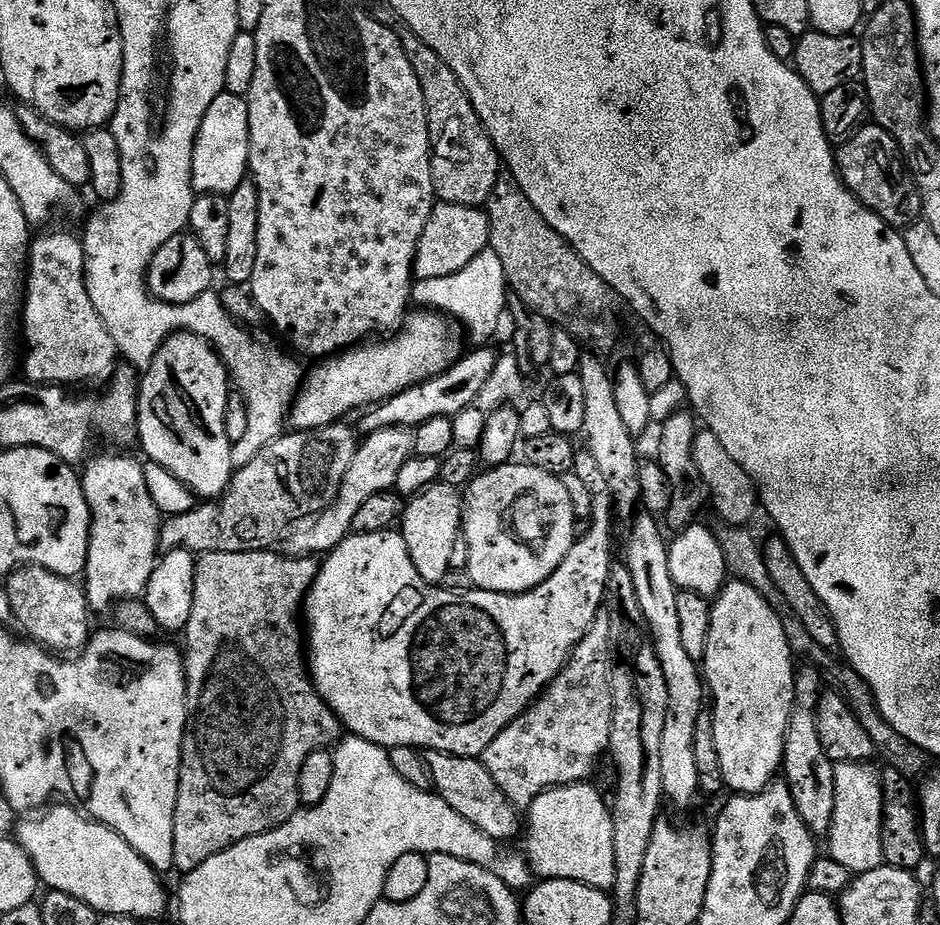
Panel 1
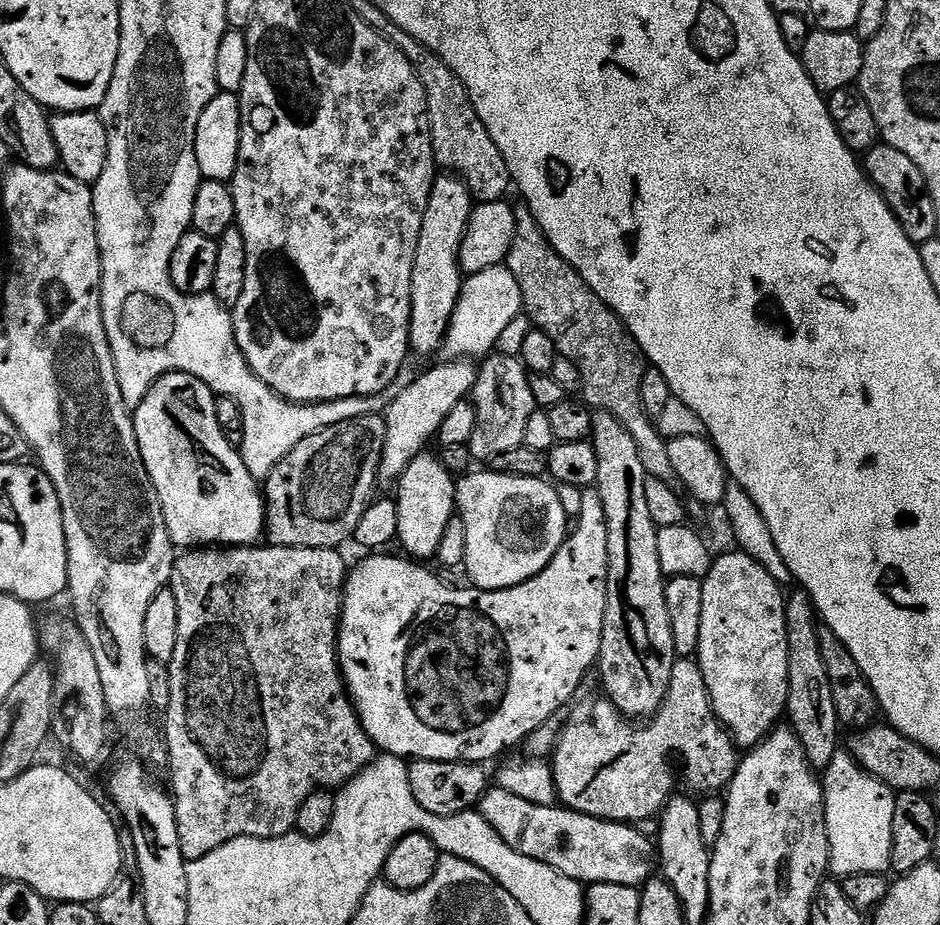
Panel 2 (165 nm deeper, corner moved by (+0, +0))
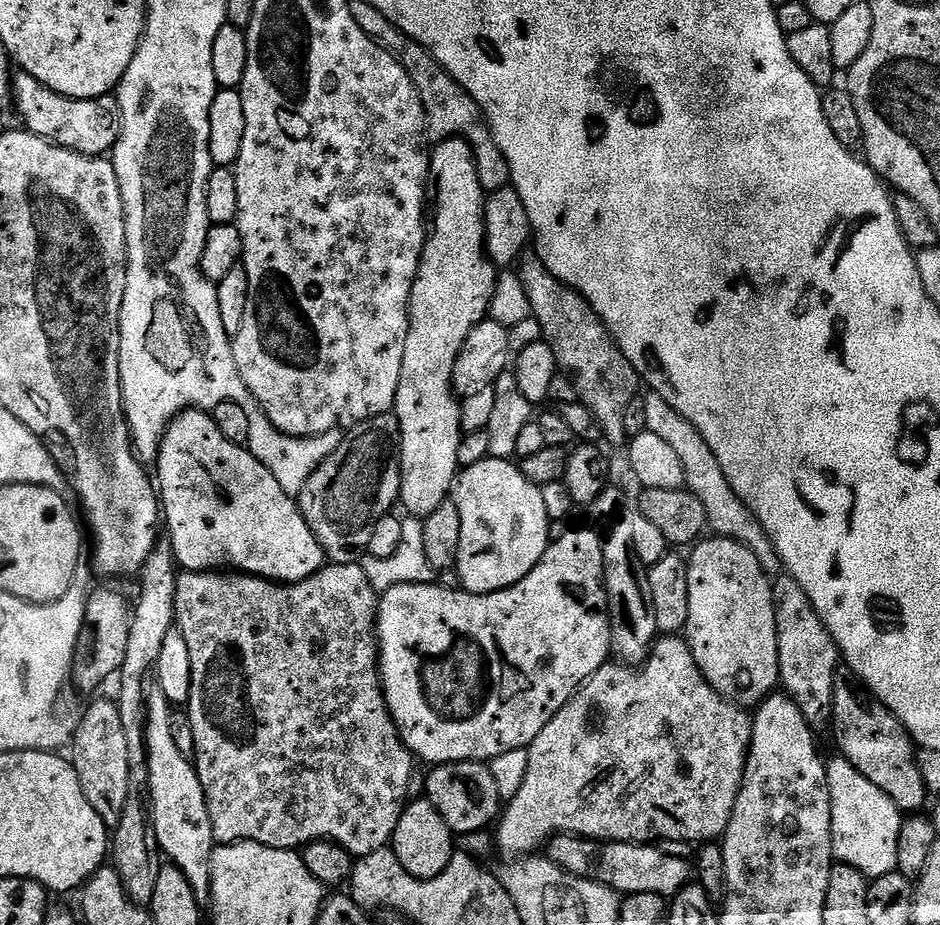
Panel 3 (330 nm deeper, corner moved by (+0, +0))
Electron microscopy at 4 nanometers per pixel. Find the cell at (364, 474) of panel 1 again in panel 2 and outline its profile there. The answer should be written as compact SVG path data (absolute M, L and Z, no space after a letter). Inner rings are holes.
M458 360L455 362L440 362L437 368L432 368L422 376L417 375L410 386L402 389L396 396L391 397L386 409L384 421L386 422L386 446L380 455L380 478L381 481L399 481L400 475L425 451L424 448L439 433L442 422L446 422L446 414L458 406L458 402L468 400L473 395L473 388L476 384L478 368L475 363L468 360Z

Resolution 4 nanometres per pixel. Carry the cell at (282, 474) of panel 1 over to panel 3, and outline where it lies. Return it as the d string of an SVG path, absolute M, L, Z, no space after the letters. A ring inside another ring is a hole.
M395 414L375 416L355 425L344 441L310 474L298 497L300 513L306 518L314 538L322 546L325 557L334 564L355 564L367 553L374 526L397 507L402 486L402 434Z

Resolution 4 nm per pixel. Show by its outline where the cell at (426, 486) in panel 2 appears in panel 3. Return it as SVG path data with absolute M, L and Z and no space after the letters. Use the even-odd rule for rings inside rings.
M459 138L442 140L431 149L430 184L434 189L434 196L436 192L436 225L433 228L431 225L430 235L424 241L424 256L420 260L420 269L412 287L412 325L406 338L406 350L402 358L402 378L398 382L398 394L396 395L396 407L394 409L394 414L400 423L400 433L402 434L402 486L400 487L399 503L402 505L402 508L404 504L405 510L408 511L407 515L412 518L425 518L434 514L453 495L456 477L462 468L459 458L460 444L464 441L466 435L462 424L462 414L460 413L462 404L454 387L456 363L460 358L460 352L464 349L464 344L470 338L470 334L489 315L498 289L498 276L496 278L498 268L488 254L488 229L484 221L486 193L484 187L480 185L476 156L473 154L472 147L468 145L467 140Z

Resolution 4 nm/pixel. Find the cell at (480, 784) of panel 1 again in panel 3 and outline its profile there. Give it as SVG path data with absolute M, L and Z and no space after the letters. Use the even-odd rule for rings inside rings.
M557 834L546 845L547 859L553 860L561 870L572 876L578 876L582 880L605 884L617 894L633 896L634 894L658 894L665 898L671 898L677 892L688 887L694 876L694 868L683 856L671 856L664 852L663 847L652 844L627 844L626 842L614 842L613 840L588 840L585 836L570 836Z

